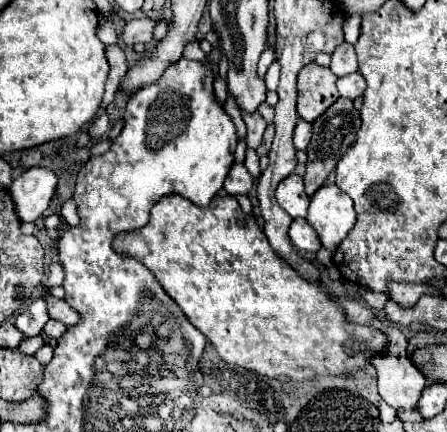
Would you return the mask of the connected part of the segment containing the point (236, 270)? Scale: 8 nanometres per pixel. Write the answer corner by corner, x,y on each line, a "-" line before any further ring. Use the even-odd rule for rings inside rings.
172,194
172,196
162,196
156,206
152,208
150,212
150,222
136,230
136,232
120,232
116,234
114,242
112,242
112,248
116,252
128,252
132,256
136,256
138,260
144,262
144,266
148,266
158,282
164,286
166,294
172,296
176,300
176,304
182,308
182,312
188,316
188,320
210,340
210,344
214,344
216,352
228,362
228,364
234,364
234,366
240,366
240,368
246,368
246,370
252,370
260,376
268,376
268,378
278,378
278,376
286,376
290,378
292,382
308,382
316,376
356,376
360,372
364,372
364,368
372,362
372,356
376,356
376,352
384,352
384,344
388,344
388,340
384,340
384,334
380,330
374,330
374,328
368,328
368,326
360,326
360,324
348,324
348,320
344,318
344,312
342,312
342,306
336,304
336,300
332,300
332,296
318,284
312,284
310,280
304,280
304,276
300,276
300,272
292,270
292,266
288,266
286,260
282,260
270,246
268,238
264,236
264,230
258,226
256,218
252,214
246,214
238,200
232,198
232,196
216,196
208,208
198,208
196,204
192,204
190,200
178,196
178,194

